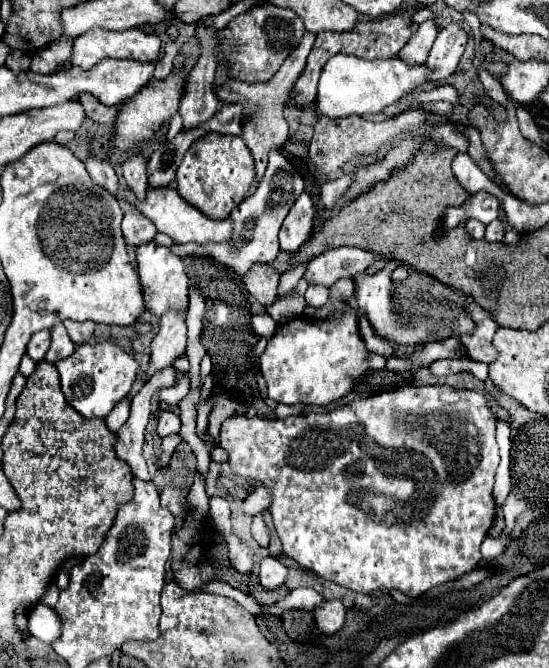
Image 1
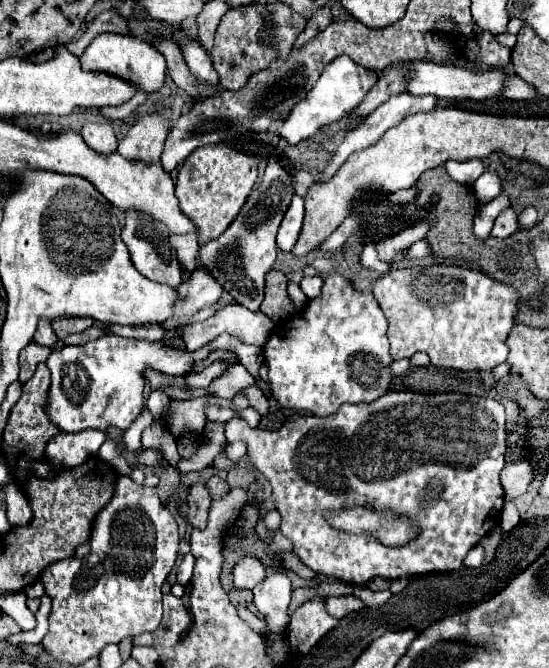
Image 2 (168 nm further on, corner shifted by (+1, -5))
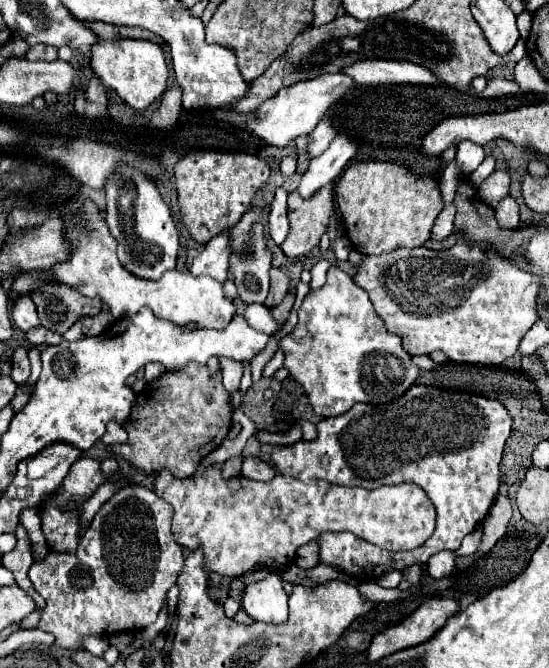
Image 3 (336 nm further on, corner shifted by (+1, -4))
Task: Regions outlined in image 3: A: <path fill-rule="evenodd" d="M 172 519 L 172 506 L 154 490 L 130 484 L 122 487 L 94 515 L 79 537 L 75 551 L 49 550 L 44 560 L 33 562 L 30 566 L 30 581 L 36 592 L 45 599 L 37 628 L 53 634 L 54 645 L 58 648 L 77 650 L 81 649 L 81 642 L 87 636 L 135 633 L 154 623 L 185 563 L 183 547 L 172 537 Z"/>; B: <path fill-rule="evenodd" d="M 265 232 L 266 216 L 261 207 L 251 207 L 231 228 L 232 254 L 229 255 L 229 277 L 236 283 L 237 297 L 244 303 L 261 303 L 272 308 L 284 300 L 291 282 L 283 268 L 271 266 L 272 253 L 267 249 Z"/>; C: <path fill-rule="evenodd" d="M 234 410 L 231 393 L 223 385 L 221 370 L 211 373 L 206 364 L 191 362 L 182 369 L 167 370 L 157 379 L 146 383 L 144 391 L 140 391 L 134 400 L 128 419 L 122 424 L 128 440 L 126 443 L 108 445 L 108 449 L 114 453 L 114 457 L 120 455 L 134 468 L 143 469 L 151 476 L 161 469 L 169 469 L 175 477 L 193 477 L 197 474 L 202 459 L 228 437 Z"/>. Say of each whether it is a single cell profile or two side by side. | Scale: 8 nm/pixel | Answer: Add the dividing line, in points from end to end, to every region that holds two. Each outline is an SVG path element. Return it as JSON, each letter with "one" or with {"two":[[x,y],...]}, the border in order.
{"A":"one","B":{"two":[[271,266],[268,272],[268,292],[263,303]]},"C":"one"}

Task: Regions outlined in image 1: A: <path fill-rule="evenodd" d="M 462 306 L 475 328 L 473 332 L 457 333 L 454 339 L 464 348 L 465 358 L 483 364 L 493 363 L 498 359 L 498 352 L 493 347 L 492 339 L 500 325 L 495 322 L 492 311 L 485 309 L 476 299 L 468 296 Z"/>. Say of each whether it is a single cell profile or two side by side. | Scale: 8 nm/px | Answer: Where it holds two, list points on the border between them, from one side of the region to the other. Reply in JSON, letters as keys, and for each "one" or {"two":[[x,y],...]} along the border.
{"A":"one"}

